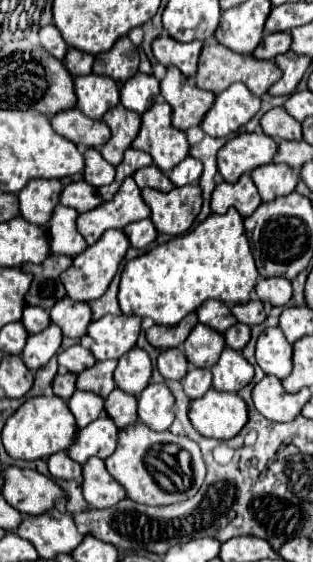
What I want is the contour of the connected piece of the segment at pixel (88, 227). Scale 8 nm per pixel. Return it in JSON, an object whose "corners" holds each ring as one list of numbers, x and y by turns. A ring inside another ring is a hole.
{"corners":[[129,176,123,180,121,188,113,200,103,202,87,214,79,214,77,228,87,244,95,244,99,236,109,228,125,228,129,222,149,218,149,206,141,198,141,190]]}

